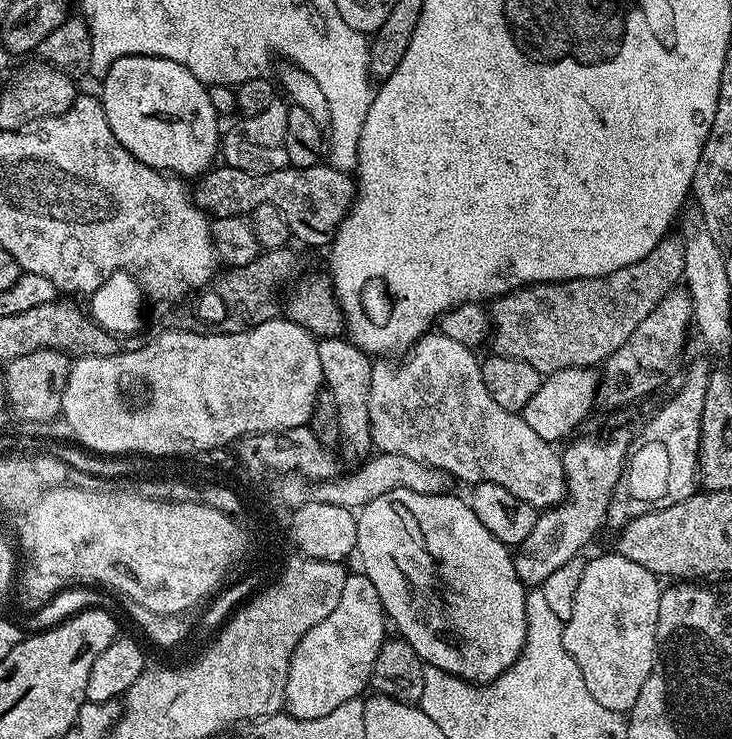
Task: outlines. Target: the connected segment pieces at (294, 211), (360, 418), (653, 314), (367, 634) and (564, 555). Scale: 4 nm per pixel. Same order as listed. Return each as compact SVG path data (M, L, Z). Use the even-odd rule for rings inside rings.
M327 162L305 168L289 166L269 172L213 166L191 185L190 191L194 203L212 218L248 216L258 206L278 206L278 210L284 212L289 233L312 248L320 248L323 244L324 247L331 245L338 226L352 209L352 202L356 198L356 181L349 173Z
M326 336L318 343L318 363L322 365L323 387L334 394L334 406L338 406L339 455L344 455L348 460L363 462L373 451L368 409L373 357L344 336Z
M677 286L666 294L666 298L662 298L662 302L658 302L658 306L654 306L654 310L650 310L650 314L646 314L646 318L642 318L642 322L638 322L634 334L630 334L630 338L626 338L626 342L622 342L622 346L618 346L618 350L604 361L600 372L600 388L596 391L599 407L622 408L650 395L663 382L664 375L675 366L676 359L683 354L688 328L690 332L693 324L692 299L683 287Z
M349 574L346 586L342 586L342 598L338 598L338 606L330 610L330 615L322 618L314 630L306 630L304 637L298 642L294 654L290 658L290 670L286 682L284 708L289 716L296 719L314 719L325 717L337 709L342 702L347 702L361 695L363 688L369 687L374 670L374 662L378 658L378 650L384 645L386 617L382 598L378 598L378 590L374 590L374 582L363 574Z
M620 428L605 440L575 440L565 443L560 452L568 483L567 496L562 503L537 515L534 530L515 549L512 561L525 586L544 584L554 570L585 551L583 548L595 538L596 531L605 527L608 508L616 497L618 482L624 477L624 465L630 455L630 432L628 436L627 430Z

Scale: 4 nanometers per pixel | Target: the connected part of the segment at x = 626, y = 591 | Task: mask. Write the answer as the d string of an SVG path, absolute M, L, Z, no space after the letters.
M610 552L585 563L574 612L563 623L563 645L582 670L587 690L608 710L630 712L655 668L661 591L659 577L620 553Z

